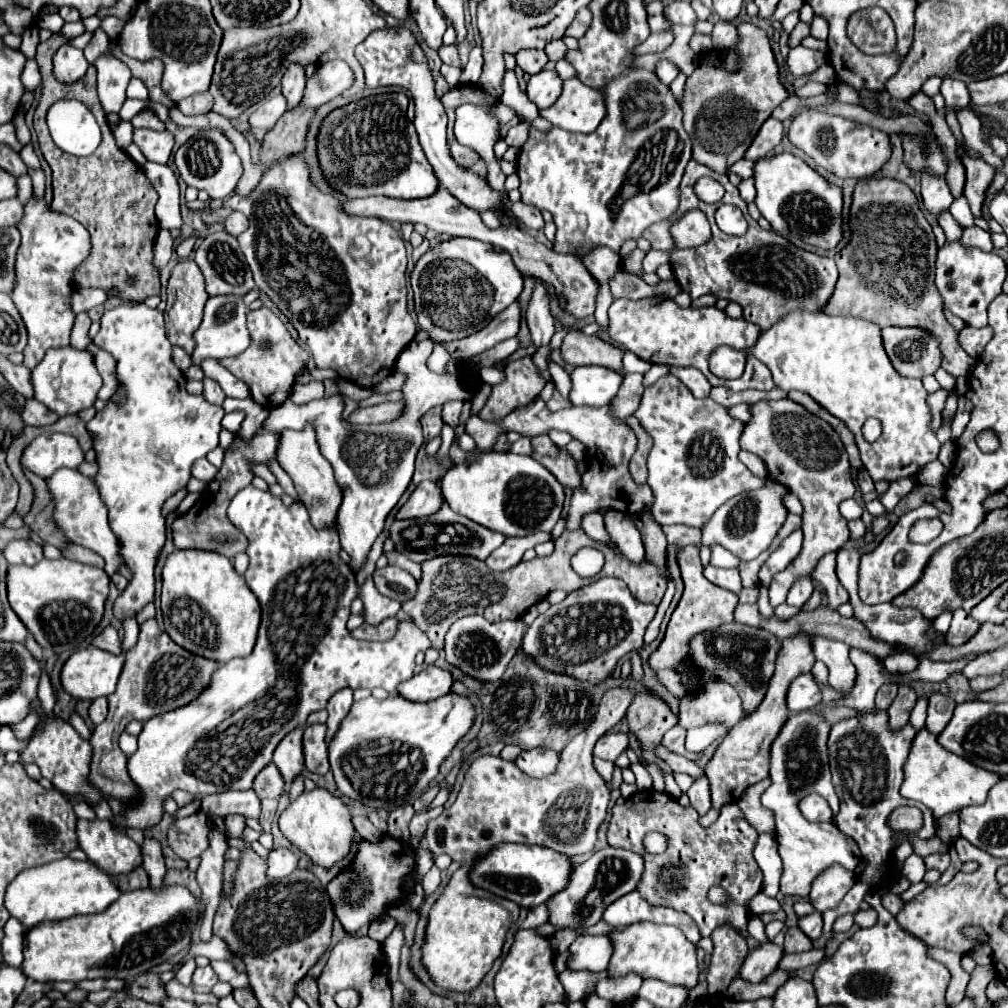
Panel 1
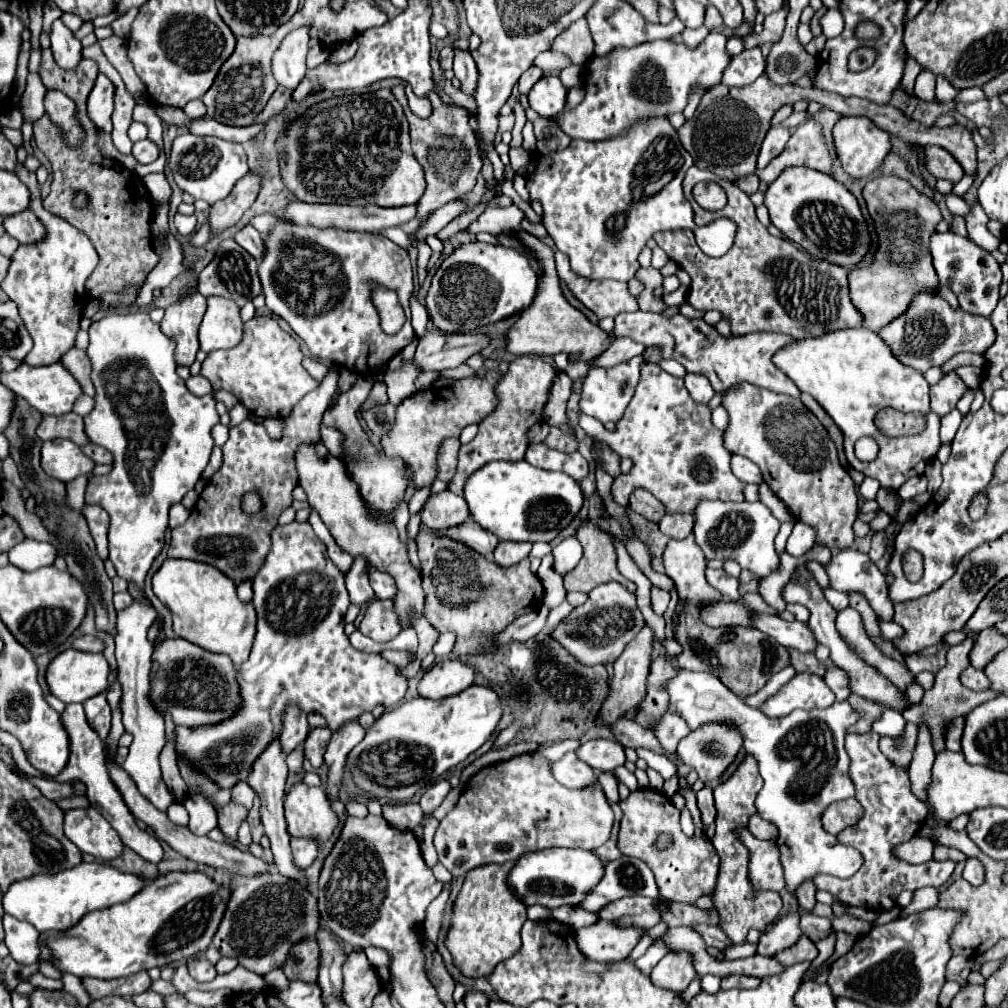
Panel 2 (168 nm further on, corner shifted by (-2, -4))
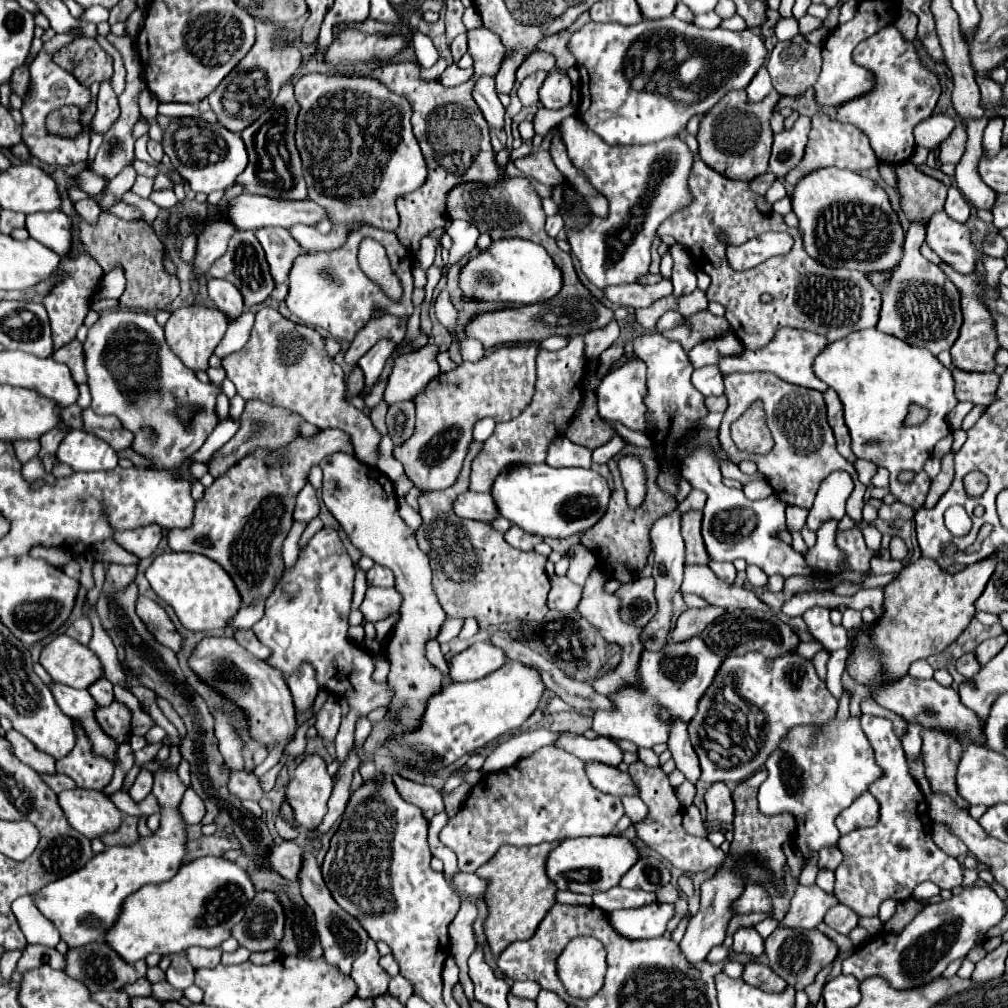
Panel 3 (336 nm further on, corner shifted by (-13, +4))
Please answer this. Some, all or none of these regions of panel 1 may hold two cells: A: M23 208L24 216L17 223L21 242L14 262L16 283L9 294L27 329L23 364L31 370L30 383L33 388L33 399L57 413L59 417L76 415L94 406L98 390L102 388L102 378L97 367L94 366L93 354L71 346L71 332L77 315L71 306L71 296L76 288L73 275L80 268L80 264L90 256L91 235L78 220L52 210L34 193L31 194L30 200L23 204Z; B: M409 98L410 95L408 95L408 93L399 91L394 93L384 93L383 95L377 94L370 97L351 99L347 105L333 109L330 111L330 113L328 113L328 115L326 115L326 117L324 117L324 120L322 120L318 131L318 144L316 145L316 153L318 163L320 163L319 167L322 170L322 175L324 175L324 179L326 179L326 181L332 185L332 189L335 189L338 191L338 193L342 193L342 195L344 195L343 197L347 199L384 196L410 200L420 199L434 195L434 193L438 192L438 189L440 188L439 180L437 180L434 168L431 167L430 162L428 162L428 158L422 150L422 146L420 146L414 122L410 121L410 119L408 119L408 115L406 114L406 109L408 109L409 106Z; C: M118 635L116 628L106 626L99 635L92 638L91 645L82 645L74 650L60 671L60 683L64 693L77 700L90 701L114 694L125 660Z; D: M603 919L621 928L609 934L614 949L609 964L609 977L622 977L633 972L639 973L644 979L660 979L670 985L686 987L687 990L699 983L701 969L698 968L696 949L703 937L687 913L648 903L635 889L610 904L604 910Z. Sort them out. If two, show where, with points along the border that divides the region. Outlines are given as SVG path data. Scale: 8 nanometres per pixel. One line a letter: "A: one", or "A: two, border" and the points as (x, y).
A: two, border (70, 346), (52, 347), (31, 370)
B: one
C: two, border (90, 645), (108, 650), (114, 654), (121, 654)
D: two, border (621, 928), (638, 921), (670, 924), (677, 926), (696, 945)

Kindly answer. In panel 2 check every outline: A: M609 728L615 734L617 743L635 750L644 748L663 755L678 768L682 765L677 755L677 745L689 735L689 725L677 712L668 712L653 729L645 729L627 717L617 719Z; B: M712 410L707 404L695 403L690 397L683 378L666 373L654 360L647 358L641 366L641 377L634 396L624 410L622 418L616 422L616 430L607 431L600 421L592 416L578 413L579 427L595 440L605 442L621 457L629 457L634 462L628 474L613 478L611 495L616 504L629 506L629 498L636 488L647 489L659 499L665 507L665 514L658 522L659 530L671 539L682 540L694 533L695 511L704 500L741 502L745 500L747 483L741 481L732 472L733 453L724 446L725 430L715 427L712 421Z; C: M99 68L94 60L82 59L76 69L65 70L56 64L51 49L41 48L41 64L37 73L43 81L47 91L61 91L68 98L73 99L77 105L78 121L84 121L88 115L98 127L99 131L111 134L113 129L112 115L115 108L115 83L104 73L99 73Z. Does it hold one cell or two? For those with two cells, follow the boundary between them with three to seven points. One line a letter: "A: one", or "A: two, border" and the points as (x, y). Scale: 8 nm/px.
A: two, border (652, 729), (653, 734), (664, 749), (676, 752)
B: two, border (665, 514), (680, 513), (694, 514)
C: two, border (99, 73), (87, 97), (86, 110), (88, 114)

